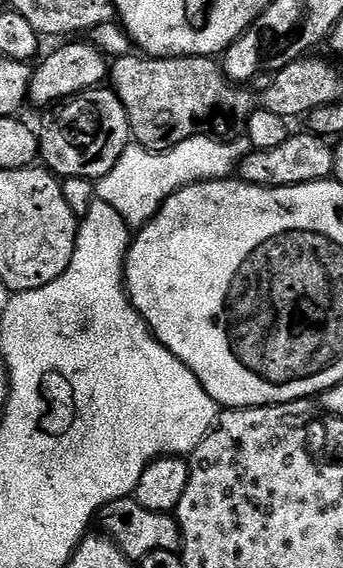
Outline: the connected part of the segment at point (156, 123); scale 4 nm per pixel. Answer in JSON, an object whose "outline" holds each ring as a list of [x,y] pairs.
{"outline":[[[132,52],[114,59],[113,82],[114,78],[113,89],[123,101],[131,125],[131,137],[147,150],[168,150],[181,144],[181,140],[196,138],[199,134],[220,140],[242,138],[247,129],[249,116],[257,108],[254,96],[247,91],[247,88],[240,88],[232,82],[214,57],[153,58]]]}

